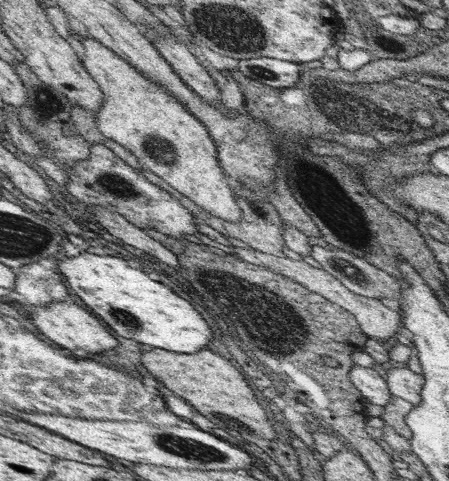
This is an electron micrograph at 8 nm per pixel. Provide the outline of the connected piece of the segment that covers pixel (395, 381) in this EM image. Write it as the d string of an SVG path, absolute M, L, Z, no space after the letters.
M394 368L388 371L386 379L388 389L398 398L402 398L418 406L422 400L422 386L424 386L424 377L409 368Z

